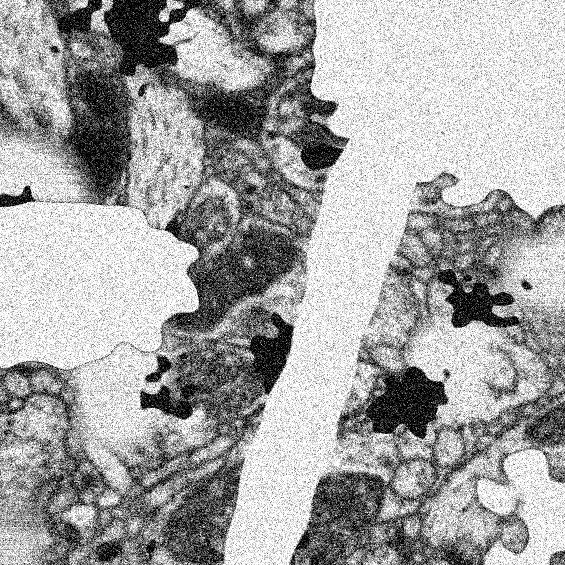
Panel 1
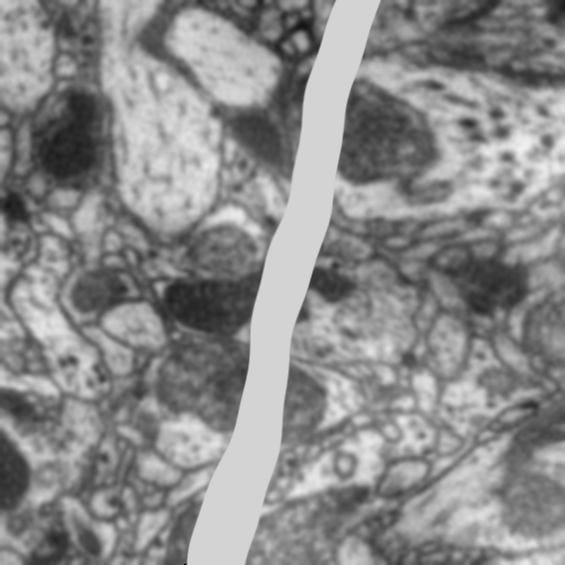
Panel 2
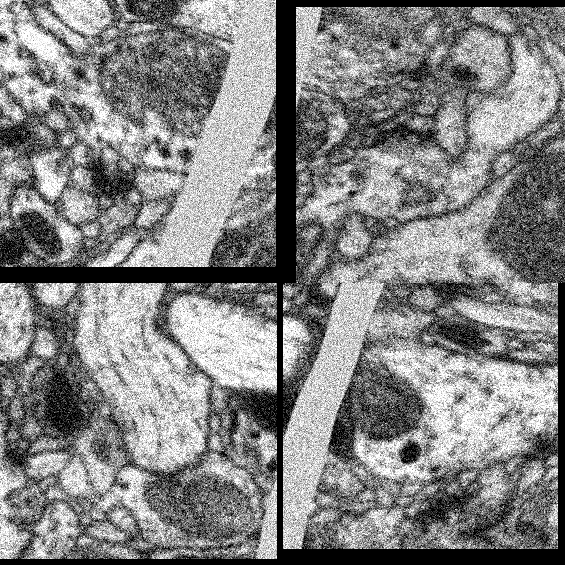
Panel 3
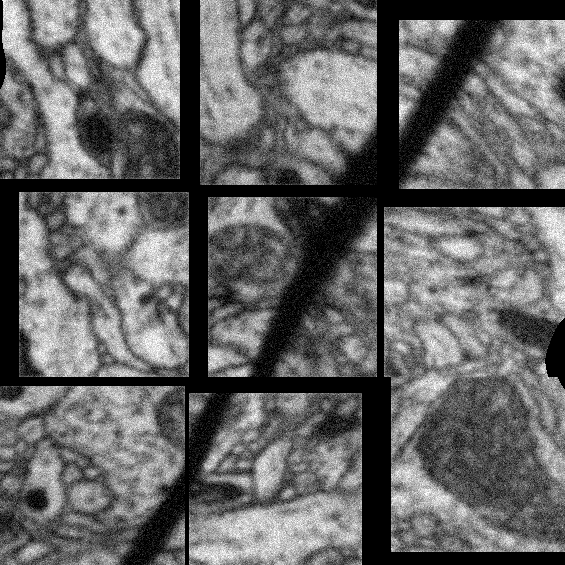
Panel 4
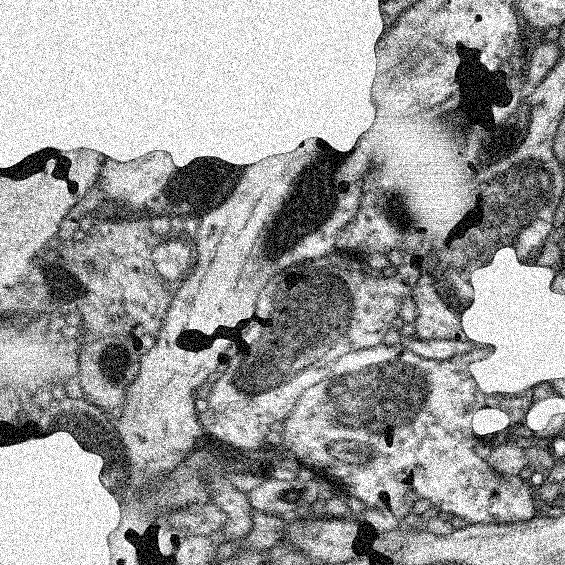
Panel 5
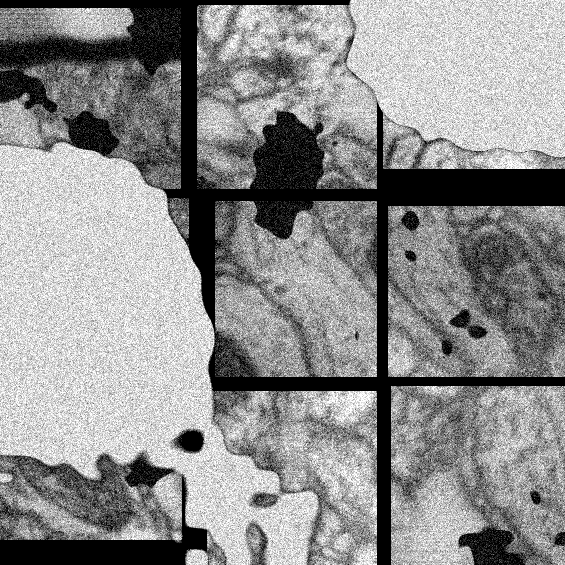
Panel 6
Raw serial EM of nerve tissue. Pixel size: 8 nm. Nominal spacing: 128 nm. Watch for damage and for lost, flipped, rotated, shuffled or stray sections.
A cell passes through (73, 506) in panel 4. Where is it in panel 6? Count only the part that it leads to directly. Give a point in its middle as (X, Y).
(249, 83)

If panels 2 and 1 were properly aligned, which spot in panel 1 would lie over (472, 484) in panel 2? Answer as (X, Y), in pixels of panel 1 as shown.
(469, 499)

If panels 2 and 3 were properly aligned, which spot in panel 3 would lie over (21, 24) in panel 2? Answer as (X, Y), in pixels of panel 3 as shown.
(3, 303)

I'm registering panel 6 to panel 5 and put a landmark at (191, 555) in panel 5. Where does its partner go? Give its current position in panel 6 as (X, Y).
(393, 372)

